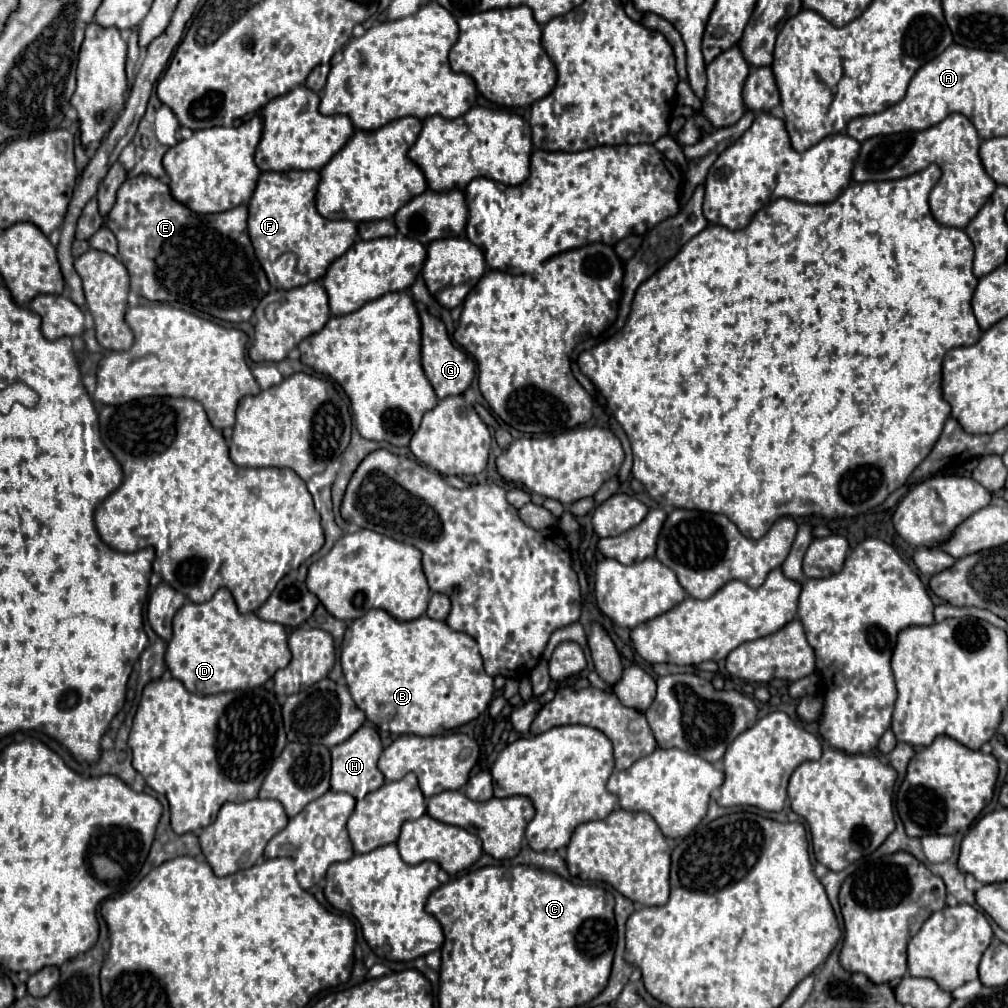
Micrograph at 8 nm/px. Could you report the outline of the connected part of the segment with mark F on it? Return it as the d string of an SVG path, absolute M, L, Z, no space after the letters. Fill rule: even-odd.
M289 170L289 172L263 172L257 180L257 188L249 200L249 238L255 248L255 254L261 262L261 268L267 274L267 280L277 290L291 290L307 282L319 280L325 276L327 266L345 254L355 238L357 224L351 220L327 220L315 210L315 192L319 184L319 172L315 170Z

